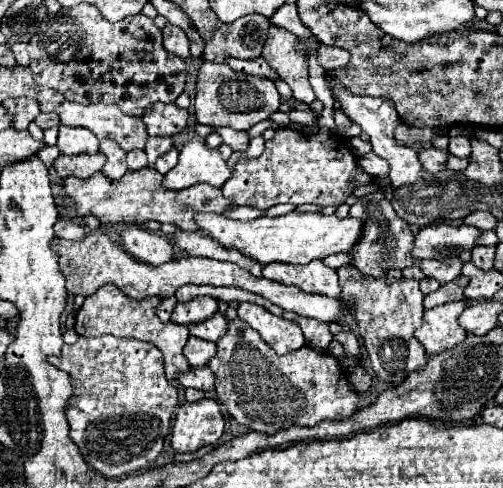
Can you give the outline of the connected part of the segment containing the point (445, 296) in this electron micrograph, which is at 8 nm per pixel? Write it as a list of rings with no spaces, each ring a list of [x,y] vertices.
[[[460,275],[454,281],[442,285],[438,291],[424,297],[424,307],[432,309],[432,305],[444,305],[444,303],[450,303],[450,301],[464,299],[464,283],[468,285],[468,277]]]

